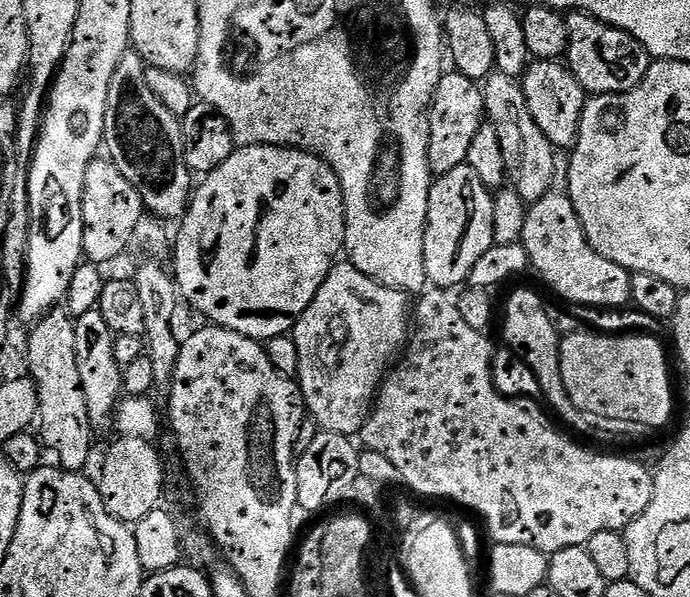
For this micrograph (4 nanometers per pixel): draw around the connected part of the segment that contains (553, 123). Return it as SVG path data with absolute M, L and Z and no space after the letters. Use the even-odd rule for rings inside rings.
M535 59L530 64L521 79L529 119L553 144L573 143L580 128L581 107L587 101L588 93L563 61Z

